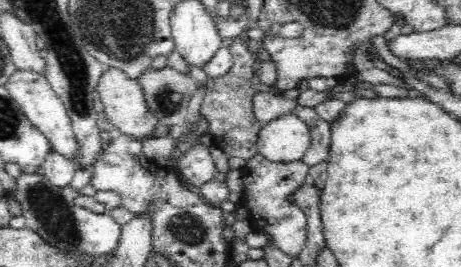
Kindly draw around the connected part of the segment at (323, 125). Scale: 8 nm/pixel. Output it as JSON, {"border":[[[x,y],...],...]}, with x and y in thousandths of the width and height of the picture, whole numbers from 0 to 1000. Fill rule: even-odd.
{"border":[[[644,390],[636,427],[644,431],[675,491],[677,532],[670,558],[659,573],[655,599],[670,622],[688,607],[703,607],[714,592],[718,487],[716,461],[694,438],[679,401]]]}

